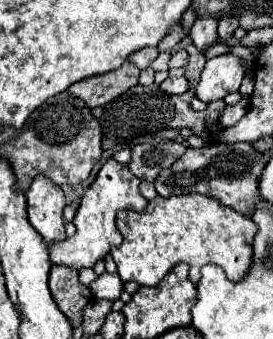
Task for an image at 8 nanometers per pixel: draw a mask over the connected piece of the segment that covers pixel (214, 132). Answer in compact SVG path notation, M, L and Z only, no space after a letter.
M191 44L187 46L189 52L189 64L187 64L187 80L189 80L189 90L185 94L173 96L163 92L157 84L151 86L133 86L129 88L125 94L121 94L119 98L115 98L113 102L109 102L99 118L101 130L103 130L103 150L113 150L121 144L131 142L133 138L145 136L145 134L155 134L159 130L165 128L173 128L173 130L181 130L181 128L189 128L193 130L195 136L203 138L207 144L213 142L221 142L221 132L223 126L219 124L219 118L225 110L225 100L217 100L217 102L209 102L207 108L203 112L195 112L191 108L191 100L195 98L195 86L201 74L201 66L205 66L205 54L199 54L199 50Z

